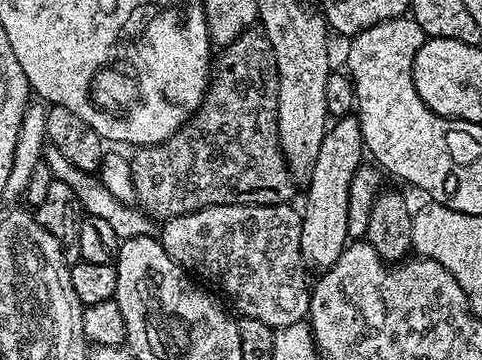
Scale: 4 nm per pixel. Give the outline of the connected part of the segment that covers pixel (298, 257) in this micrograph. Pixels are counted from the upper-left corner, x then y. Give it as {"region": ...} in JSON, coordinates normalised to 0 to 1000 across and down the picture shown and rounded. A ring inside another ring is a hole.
{"region":[[[602,564],[591,567],[461,567],[459,572],[434,572],[419,578],[407,589],[386,589],[382,600],[369,600],[357,611],[344,614],[334,633],[334,675],[338,692],[351,706],[351,717],[359,717],[371,731],[371,742],[390,758],[415,767],[415,781],[427,783],[432,792],[448,789],[475,831],[488,842],[485,864],[498,881],[515,889],[531,889],[533,894],[550,894],[550,906],[560,911],[589,911],[591,906],[608,906],[608,894],[624,894],[637,889],[637,864],[641,861],[641,839],[645,836],[645,800],[641,778],[637,789],[639,736],[629,731],[629,708],[624,706],[624,617],[629,614],[622,581],[618,575],[604,578]]]}

